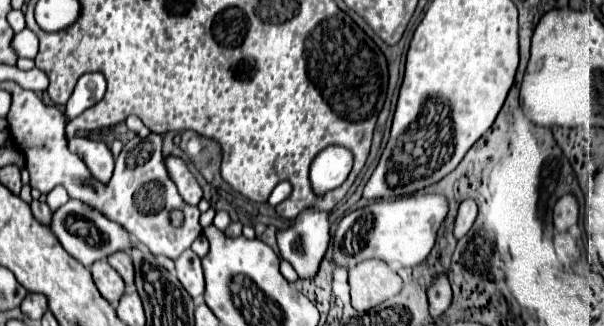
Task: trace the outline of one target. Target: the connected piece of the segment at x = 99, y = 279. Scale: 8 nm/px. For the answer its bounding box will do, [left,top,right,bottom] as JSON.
[90,260,124,306]

